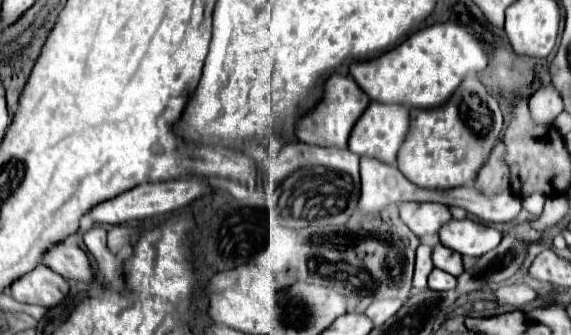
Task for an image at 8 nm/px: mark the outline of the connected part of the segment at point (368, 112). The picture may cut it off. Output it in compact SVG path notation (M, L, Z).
M369 102L369 108L365 108L361 120L353 126L353 132L349 136L349 150L357 156L371 156L385 164L397 162L397 150L405 140L405 134L409 130L409 108L403 104L381 104L381 102Z

